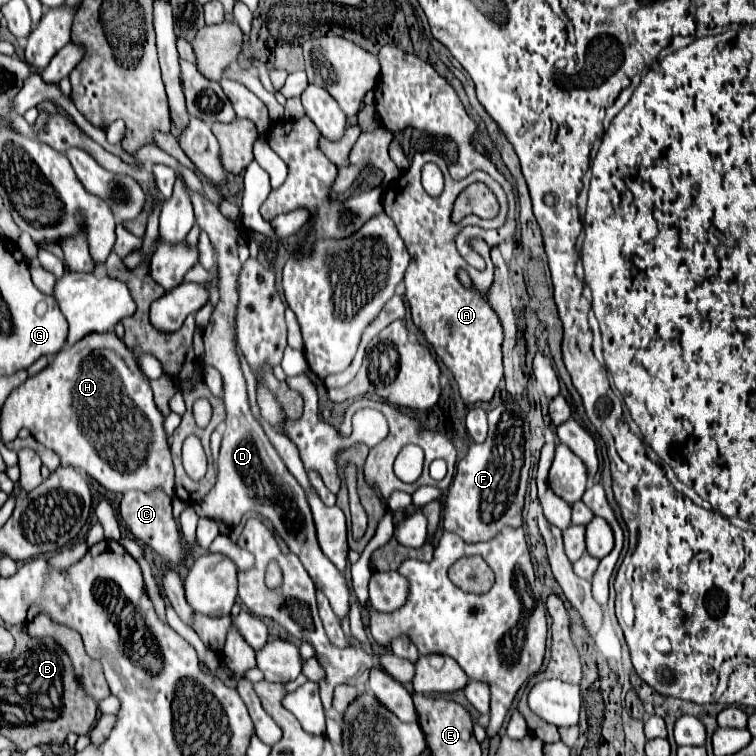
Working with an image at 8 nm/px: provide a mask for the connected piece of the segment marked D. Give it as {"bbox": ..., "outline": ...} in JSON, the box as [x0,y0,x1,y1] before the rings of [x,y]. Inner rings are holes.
{"bbox":[192,194,350,618],"outline":[[[192,194],[194,202],[194,216],[196,224],[210,236],[210,242],[216,250],[216,268],[218,268],[218,302],[214,306],[214,312],[210,316],[210,322],[204,330],[204,362],[208,366],[214,366],[224,382],[224,406],[226,406],[226,430],[222,438],[222,448],[218,456],[218,480],[216,486],[194,504],[194,510],[200,518],[218,520],[224,526],[230,528],[230,518],[242,518],[248,510],[258,512],[262,518],[268,518],[278,534],[286,540],[290,552],[294,552],[300,562],[304,564],[308,576],[314,580],[316,588],[324,592],[324,596],[330,600],[332,610],[338,618],[344,618],[350,608],[350,590],[346,586],[344,574],[324,558],[324,552],[320,550],[316,542],[316,530],[312,522],[312,512],[306,502],[306,494],[300,488],[300,484],[292,478],[284,462],[280,460],[278,452],[270,444],[268,436],[264,434],[260,422],[256,422],[256,416],[252,414],[248,406],[248,388],[246,378],[240,370],[240,356],[236,352],[236,302],[240,302],[238,288],[240,284],[236,278],[240,278],[240,266],[238,260],[238,226],[224,218],[218,206],[208,202],[204,196]]]}

